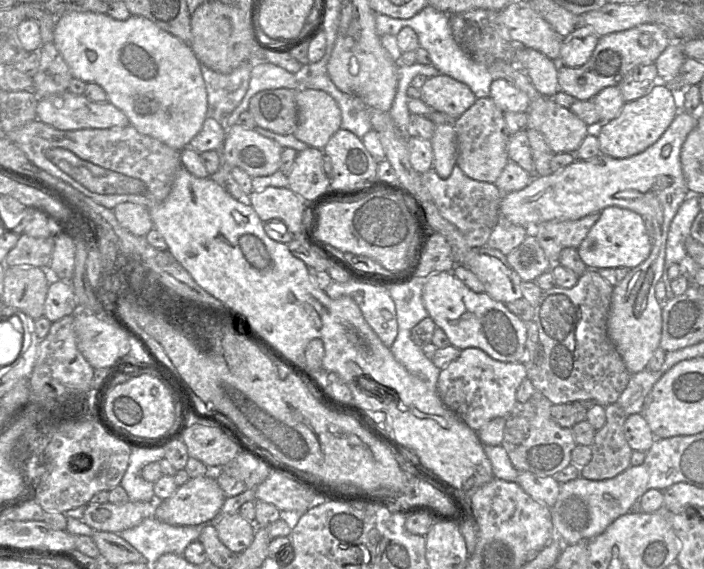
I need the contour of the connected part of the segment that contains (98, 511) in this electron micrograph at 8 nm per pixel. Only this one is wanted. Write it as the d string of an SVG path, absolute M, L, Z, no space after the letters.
M155 501L89 503L81 520L95 531L120 532L138 525L145 518L154 517Z

